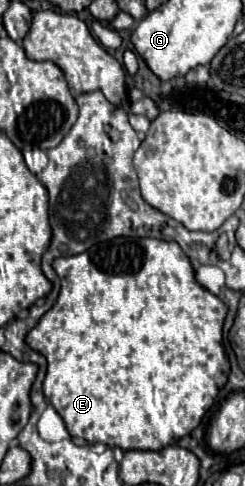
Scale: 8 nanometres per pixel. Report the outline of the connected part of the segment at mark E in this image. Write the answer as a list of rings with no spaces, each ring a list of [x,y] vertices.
[[[117,237],[105,243],[95,245],[93,249],[71,255],[71,257],[59,257],[53,261],[53,269],[61,277],[61,293],[57,303],[39,319],[39,323],[29,331],[27,343],[43,353],[47,357],[47,377],[43,381],[43,393],[49,399],[49,403],[55,407],[55,411],[63,417],[71,437],[87,439],[89,443],[103,443],[107,447],[121,447],[123,451],[129,449],[149,449],[159,451],[161,447],[167,447],[171,441],[177,441],[185,435],[189,435],[203,419],[207,409],[213,405],[219,389],[227,383],[229,377],[229,361],[225,357],[223,349],[223,321],[227,315],[225,303],[209,293],[207,289],[201,289],[197,285],[197,279],[193,277],[193,265],[189,257],[183,253],[183,249],[175,241],[163,241],[153,237]]]

